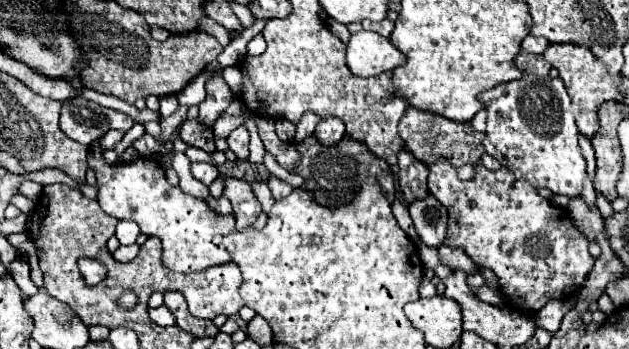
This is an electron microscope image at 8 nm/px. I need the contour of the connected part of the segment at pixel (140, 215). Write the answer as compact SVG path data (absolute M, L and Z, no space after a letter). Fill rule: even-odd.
M91 144L89 166L97 174L99 204L117 218L131 220L139 226L141 234L155 236L163 244L163 264L175 272L201 272L211 266L229 264L231 256L223 246L223 238L235 230L235 218L215 214L205 200L189 196L165 180L165 170L151 158L137 158L133 162L105 164L101 148Z

